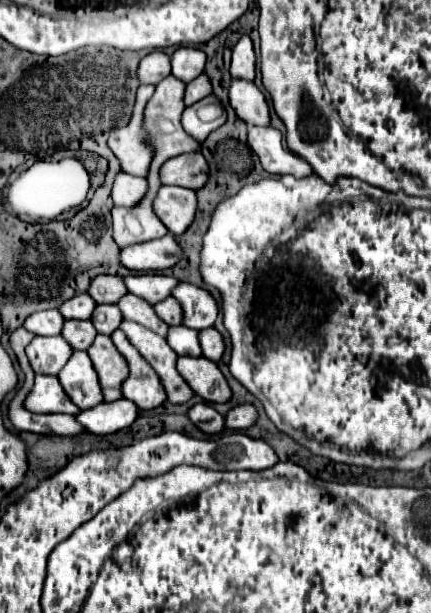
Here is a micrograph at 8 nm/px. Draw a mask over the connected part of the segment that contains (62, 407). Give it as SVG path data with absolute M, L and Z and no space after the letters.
M51 375L35 377L35 387L25 399L25 407L33 413L81 413L81 409L65 395L59 379Z

